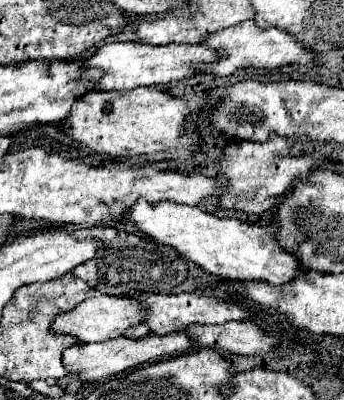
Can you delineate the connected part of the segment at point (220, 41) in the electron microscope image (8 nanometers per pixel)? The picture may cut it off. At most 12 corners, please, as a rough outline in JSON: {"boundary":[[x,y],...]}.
{"boundary":[[252,21],[210,33],[202,73],[314,61],[292,35]]}

